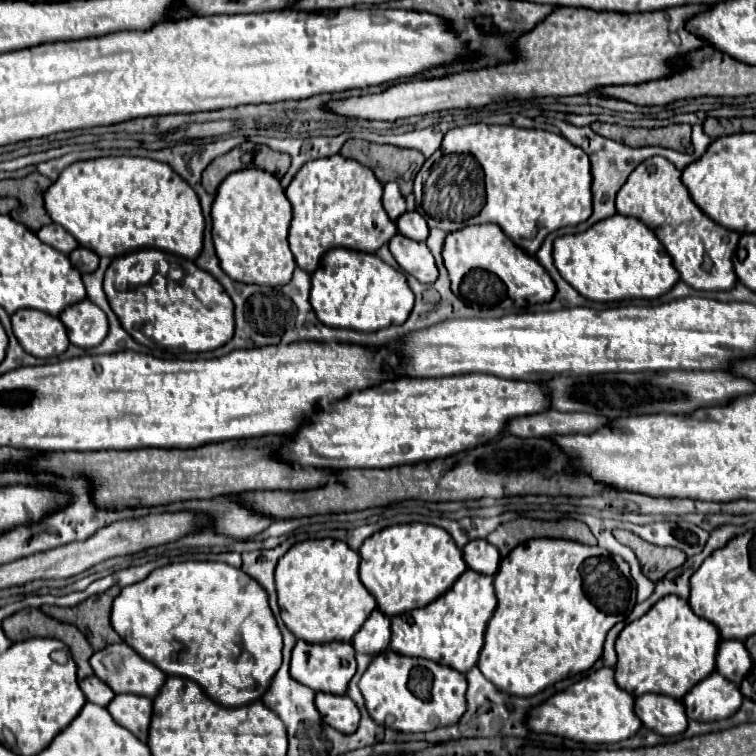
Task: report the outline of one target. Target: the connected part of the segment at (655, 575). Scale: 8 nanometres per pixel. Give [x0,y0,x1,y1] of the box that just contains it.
[612,529,686,583]

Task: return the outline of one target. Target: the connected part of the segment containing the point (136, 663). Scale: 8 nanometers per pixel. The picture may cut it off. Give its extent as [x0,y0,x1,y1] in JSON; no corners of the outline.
[90,643,166,699]

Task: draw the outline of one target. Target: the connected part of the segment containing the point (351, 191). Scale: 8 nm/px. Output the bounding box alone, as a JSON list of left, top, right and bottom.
[286,155,396,273]

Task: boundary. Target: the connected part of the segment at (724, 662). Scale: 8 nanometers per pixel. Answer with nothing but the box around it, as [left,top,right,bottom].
[716,639,752,683]

